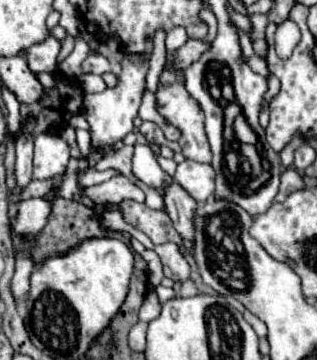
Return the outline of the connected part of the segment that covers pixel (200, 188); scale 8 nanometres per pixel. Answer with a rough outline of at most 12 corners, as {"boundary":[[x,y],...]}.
{"boundary":[[185,160],[173,180],[199,204],[215,192],[211,164]]}

